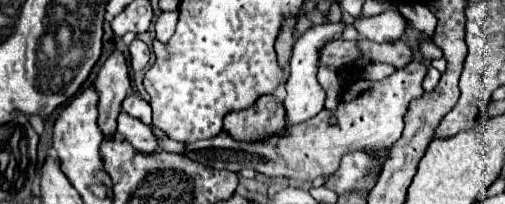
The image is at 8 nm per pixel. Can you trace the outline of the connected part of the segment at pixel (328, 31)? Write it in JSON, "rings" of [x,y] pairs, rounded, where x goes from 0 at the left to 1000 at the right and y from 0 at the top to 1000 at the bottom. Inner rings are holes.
{"rings":[[[642,113],[642,123],[622,123],[614,132],[598,181],[586,191],[582,211],[582,260],[574,289],[574,377],[566,397],[566,485],[562,485],[562,525],[566,525],[566,564],[570,564],[570,603],[598,603],[610,593],[614,574],[630,564],[642,534],[642,485],[646,456],[634,426],[630,387],[626,387],[626,348],[630,348],[630,260],[638,240],[638,221],[646,221],[653,191],[673,191],[677,172],[677,113]]]}

